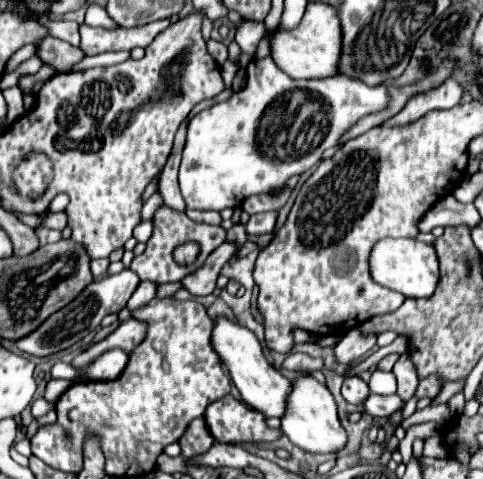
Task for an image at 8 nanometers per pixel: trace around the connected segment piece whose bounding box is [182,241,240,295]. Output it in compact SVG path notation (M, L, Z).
M224 241L204 263L204 267L192 275L188 275L188 279L182 281L182 287L186 287L192 295L208 295L214 291L216 287L216 277L222 269L222 265L238 251L238 243L234 241Z

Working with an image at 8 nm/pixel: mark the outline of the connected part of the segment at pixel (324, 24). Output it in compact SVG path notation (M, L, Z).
M310 1L306 7L306 13L300 21L300 25L292 31L282 31L280 27L272 31L272 59L276 65L290 75L292 79L324 79L324 77L336 77L340 75L340 19L338 19L338 9L328 5L328 3L316 3Z

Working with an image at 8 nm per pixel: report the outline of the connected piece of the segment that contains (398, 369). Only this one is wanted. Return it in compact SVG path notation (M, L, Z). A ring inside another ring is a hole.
M406 353L396 361L392 373L398 379L398 391L396 393L400 395L400 399L404 399L404 405L406 405L412 399L412 395L414 395L414 391L418 387L416 367L412 365L412 361L410 361L410 357Z

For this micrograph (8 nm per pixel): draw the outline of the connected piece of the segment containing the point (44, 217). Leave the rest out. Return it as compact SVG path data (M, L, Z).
M44 211L44 213L38 213L40 217L40 227L46 227L46 229L58 229L62 231L66 227L66 215L64 213L52 213L52 211Z

